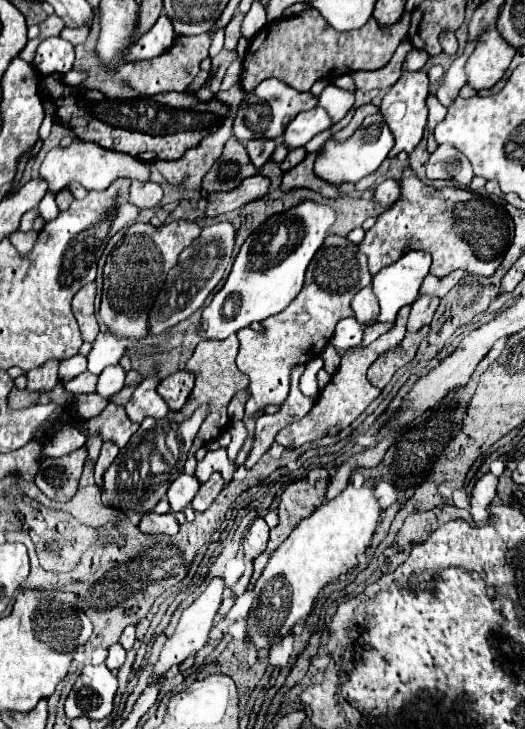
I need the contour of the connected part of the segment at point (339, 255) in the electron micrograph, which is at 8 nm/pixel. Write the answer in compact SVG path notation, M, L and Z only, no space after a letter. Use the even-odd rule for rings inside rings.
M329 234L327 242L319 248L319 254L311 260L311 266L307 268L307 278L303 284L303 290L299 296L287 306L287 310L265 319L262 324L267 328L267 334L257 334L252 328L243 328L237 332L239 338L239 354L237 354L237 368L249 376L249 392L253 398L245 406L245 428L247 428L247 440L243 448L239 450L235 462L237 466L243 466L255 432L255 414L261 412L269 404L283 404L289 394L289 378L291 370L297 364L307 364L321 356L325 346L329 344L335 324L347 316L353 316L351 312L351 298L365 286L371 284L371 274L367 270L367 256L359 250L357 244L349 242L343 236Z

